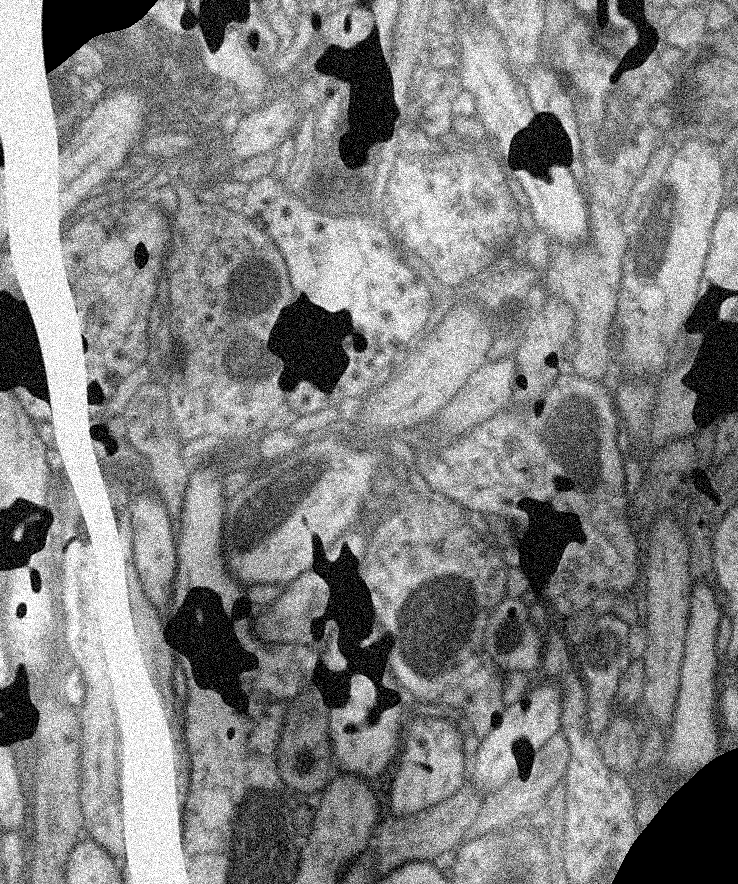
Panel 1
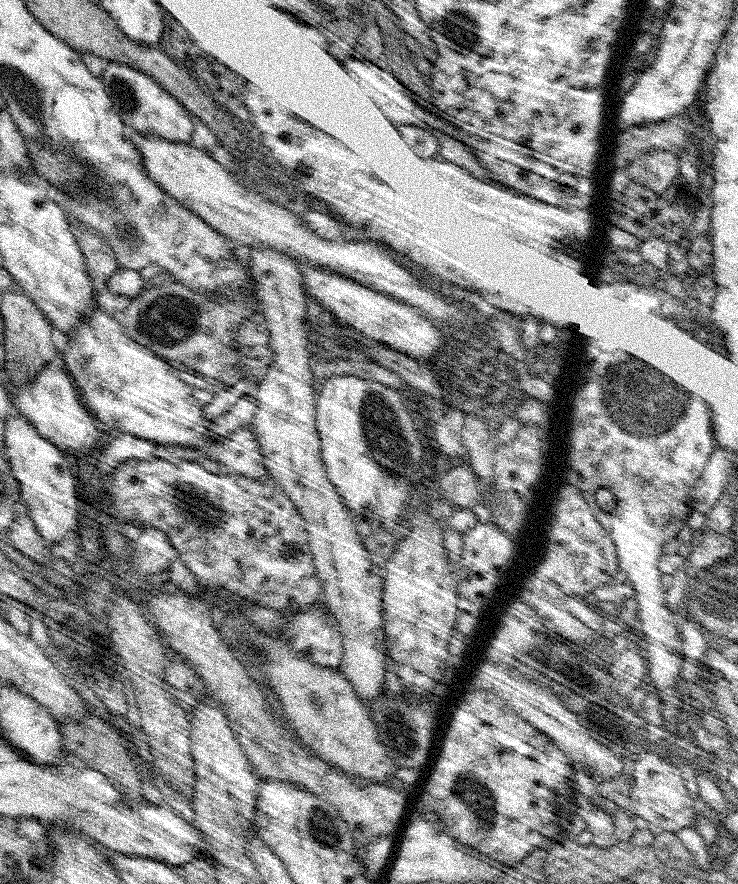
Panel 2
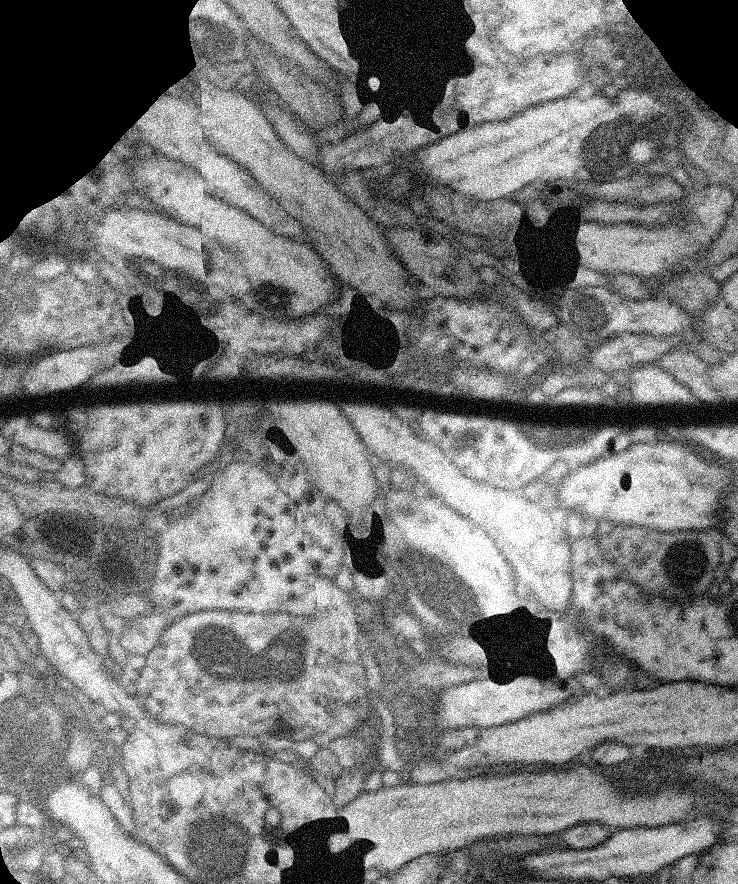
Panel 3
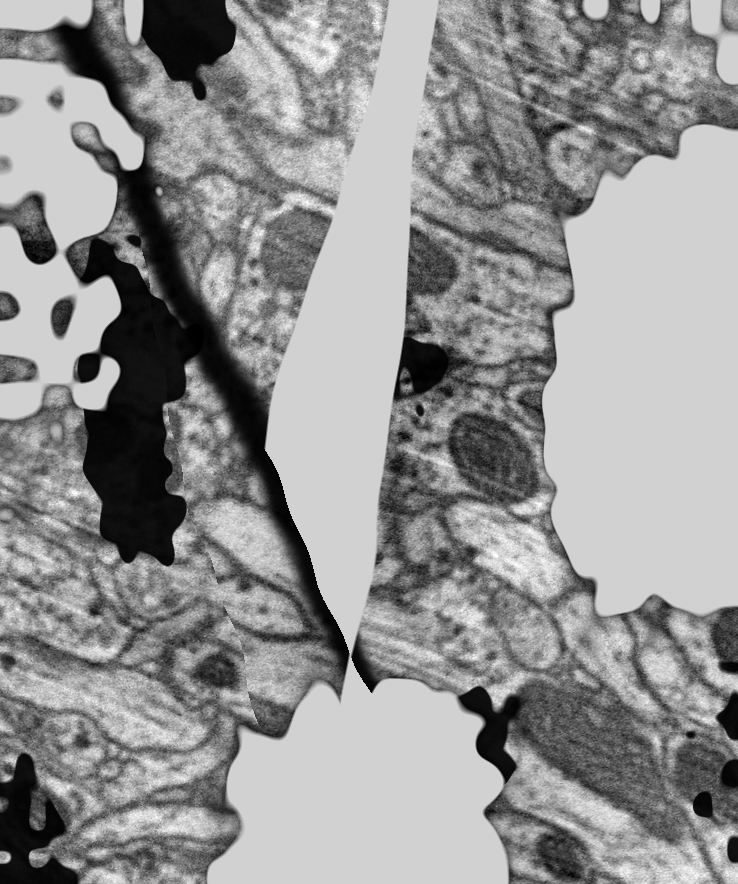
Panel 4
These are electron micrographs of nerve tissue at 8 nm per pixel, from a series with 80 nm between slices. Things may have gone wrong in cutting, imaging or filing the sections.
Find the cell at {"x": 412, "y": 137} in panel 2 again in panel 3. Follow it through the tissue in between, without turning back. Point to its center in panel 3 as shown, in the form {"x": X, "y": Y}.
{"x": 584, "y": 836}

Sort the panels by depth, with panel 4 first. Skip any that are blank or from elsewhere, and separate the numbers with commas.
4, 1, 3, 2

